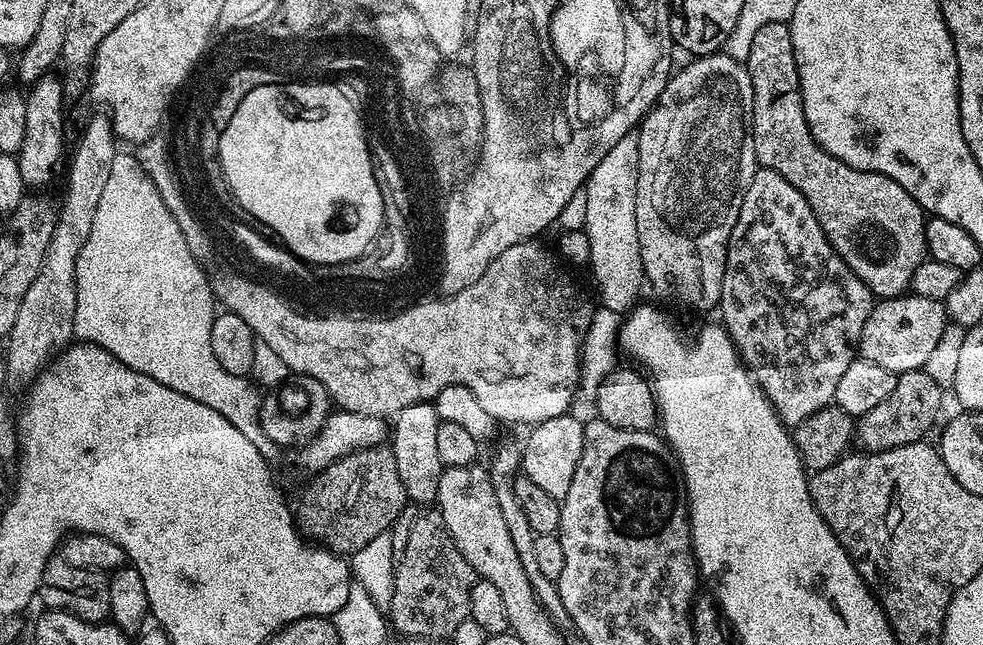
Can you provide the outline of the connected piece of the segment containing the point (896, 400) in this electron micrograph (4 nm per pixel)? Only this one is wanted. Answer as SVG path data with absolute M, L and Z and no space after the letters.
M923 368L899 373L894 382L894 390L887 398L878 402L878 406L874 406L874 410L866 410L866 414L862 414L855 421L854 436L858 444L861 444L861 449L864 452L885 452L894 450L898 446L921 443L927 437L924 435L935 426L936 419L940 416L940 403L944 400L944 392L945 389L938 382L934 382L934 378L930 378L930 374L926 374Z

